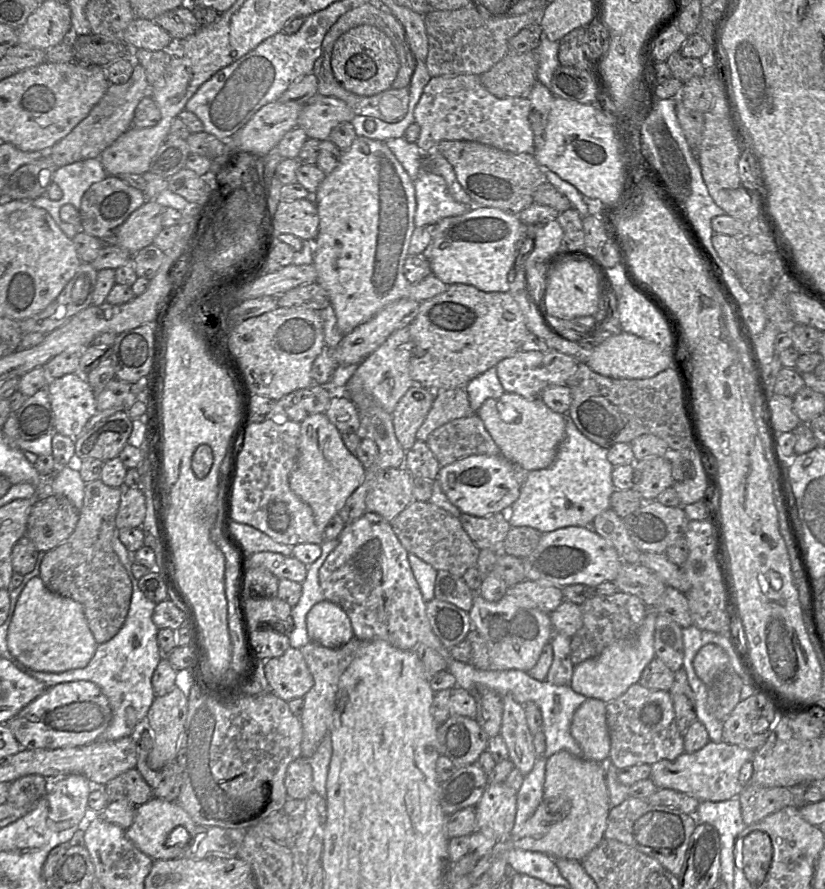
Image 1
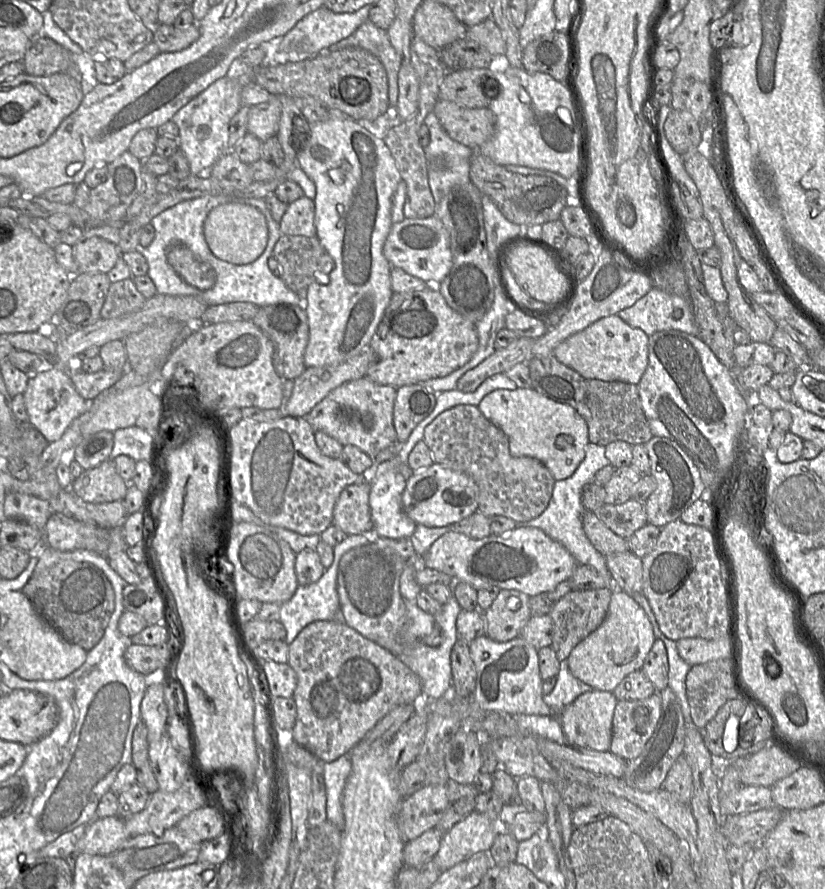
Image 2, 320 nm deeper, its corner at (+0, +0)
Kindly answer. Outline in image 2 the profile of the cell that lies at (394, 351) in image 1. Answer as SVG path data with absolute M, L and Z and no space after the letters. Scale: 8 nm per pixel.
M365 376L344 383L331 391L304 418L314 433L322 431L342 446L356 446L373 458L378 452L396 442L393 424L396 392L396 388L376 384Z

